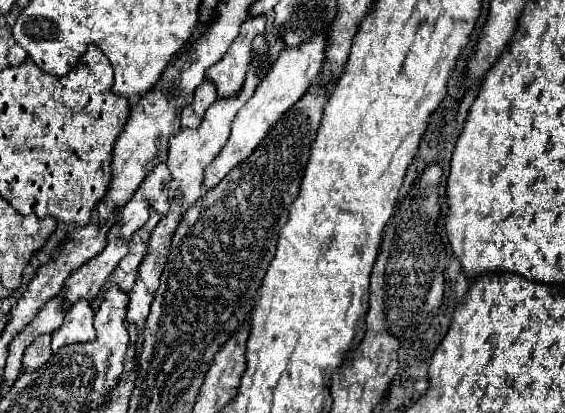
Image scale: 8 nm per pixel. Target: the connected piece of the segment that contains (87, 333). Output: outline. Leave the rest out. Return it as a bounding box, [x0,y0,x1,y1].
[51,300,95,352]

